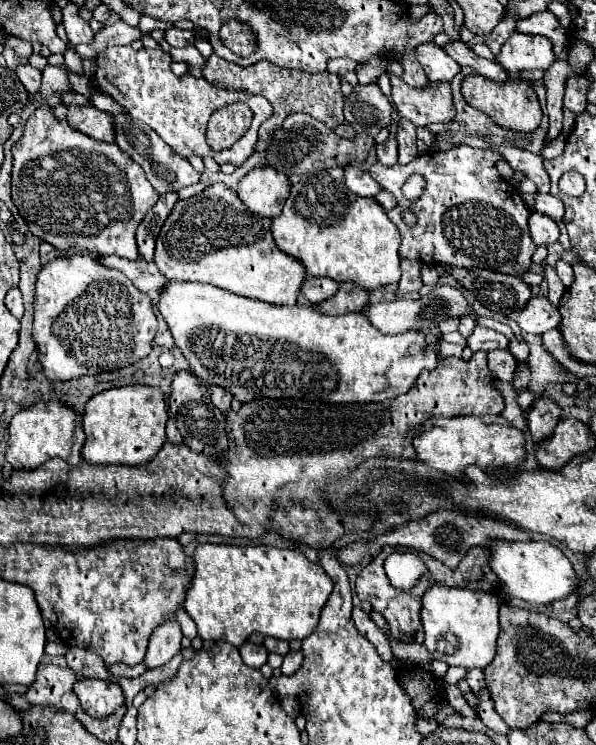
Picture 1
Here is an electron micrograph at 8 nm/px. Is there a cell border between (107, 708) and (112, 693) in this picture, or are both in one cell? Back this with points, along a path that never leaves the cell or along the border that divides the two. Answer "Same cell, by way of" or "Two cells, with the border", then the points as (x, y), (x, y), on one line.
Same cell, by way of (111, 702)

